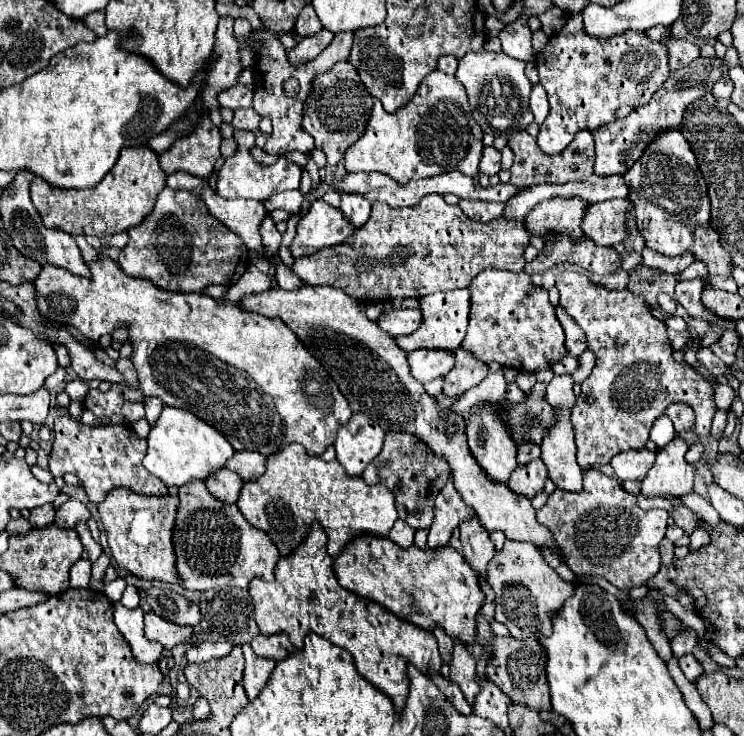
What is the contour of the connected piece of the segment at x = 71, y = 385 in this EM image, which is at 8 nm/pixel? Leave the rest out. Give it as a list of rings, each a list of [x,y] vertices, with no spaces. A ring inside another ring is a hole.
[[[79,378],[67,382],[67,386],[65,386],[65,392],[69,394],[71,400],[83,400],[85,394],[87,394],[87,390],[89,390],[89,386],[83,380],[79,380]]]

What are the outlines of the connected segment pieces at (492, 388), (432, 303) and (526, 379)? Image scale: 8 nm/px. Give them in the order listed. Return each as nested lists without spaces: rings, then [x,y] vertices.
[[[489,372],[487,378],[483,378],[475,388],[471,388],[467,394],[459,398],[457,404],[452,405],[441,414],[443,418],[449,416],[449,412],[465,414],[471,404],[477,404],[481,400],[505,400],[507,398],[507,382],[503,378],[503,372]]]
[[[469,288],[463,290],[449,290],[449,292],[435,292],[421,298],[421,312],[423,312],[423,324],[417,332],[409,336],[395,338],[395,344],[405,350],[413,352],[417,348],[447,348],[457,350],[465,338],[467,320],[469,320],[469,308],[471,308],[471,292]]]
[[[519,372],[519,376],[517,376],[517,380],[515,380],[515,384],[523,390],[523,392],[529,392],[533,386],[535,386],[535,374],[529,374],[529,372]]]

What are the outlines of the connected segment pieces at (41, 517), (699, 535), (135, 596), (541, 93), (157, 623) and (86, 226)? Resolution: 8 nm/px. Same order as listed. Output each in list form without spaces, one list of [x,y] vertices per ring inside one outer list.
[[[47,504],[47,506],[39,506],[35,510],[31,510],[31,516],[29,516],[29,522],[37,528],[43,528],[43,526],[49,526],[55,522],[55,508],[53,504]]]
[[[697,528],[689,534],[689,552],[699,552],[703,546],[709,544],[709,536],[705,530]]]
[[[127,586],[121,598],[121,604],[125,604],[127,608],[137,608],[139,606],[139,592],[135,586]]]
[[[541,84],[533,86],[529,106],[531,106],[531,112],[535,116],[535,122],[543,124],[543,120],[547,118],[547,112],[549,112],[549,104],[547,104],[547,92],[541,88]]]
[[[155,612],[145,614],[145,636],[149,640],[157,640],[163,644],[163,648],[175,648],[177,644],[189,640],[193,634],[193,628],[189,626],[177,626],[173,622],[167,622],[159,618]]]
[[[127,146],[117,164],[97,186],[87,190],[63,190],[35,176],[31,182],[31,200],[47,228],[55,226],[71,236],[83,234],[103,238],[137,226],[153,210],[157,194],[165,188],[165,178],[167,174],[159,168],[157,154],[151,148]]]

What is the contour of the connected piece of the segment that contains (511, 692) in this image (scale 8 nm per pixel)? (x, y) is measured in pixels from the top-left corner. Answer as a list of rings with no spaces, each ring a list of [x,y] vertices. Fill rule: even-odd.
[[[513,636],[493,638],[493,656],[487,664],[487,678],[497,684],[513,702],[519,702],[535,712],[551,710],[549,688],[545,678],[545,656],[537,640],[519,640]]]

